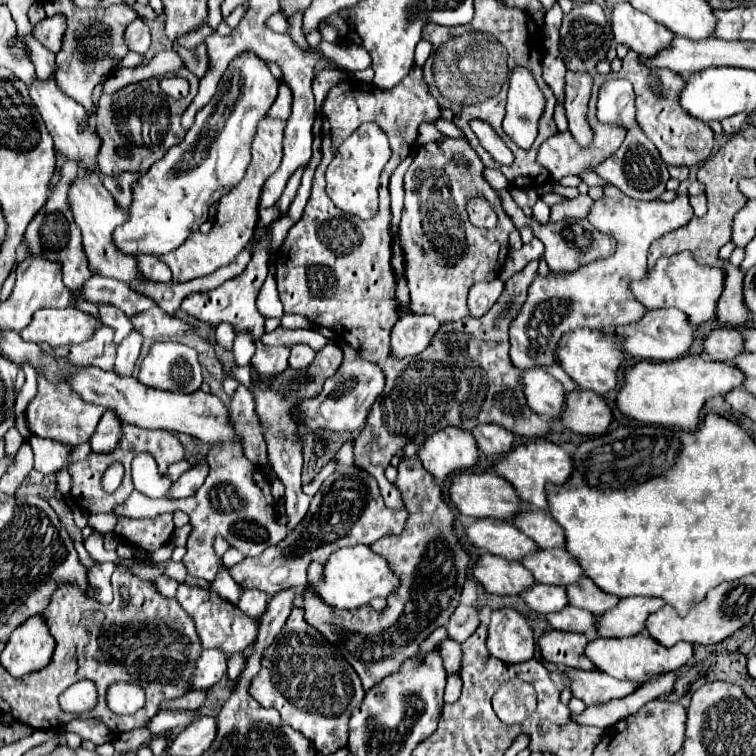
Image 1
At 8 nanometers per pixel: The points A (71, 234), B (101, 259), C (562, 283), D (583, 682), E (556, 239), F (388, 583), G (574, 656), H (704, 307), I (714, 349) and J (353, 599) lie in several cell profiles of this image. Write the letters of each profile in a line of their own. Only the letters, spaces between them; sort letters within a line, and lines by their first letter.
A
B
C
D
E
F J
G
H
I

